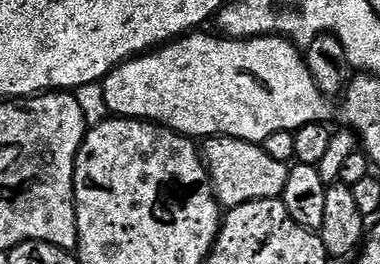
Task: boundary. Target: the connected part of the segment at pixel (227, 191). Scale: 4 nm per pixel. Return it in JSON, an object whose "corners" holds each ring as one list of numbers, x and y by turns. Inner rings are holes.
{"corners":[[213,135,203,140,202,154,208,167,208,176,212,179,216,202,221,208,231,209,250,201,278,199,283,196,289,164,274,161,274,157,270,157,270,153,266,153,261,144]]}

